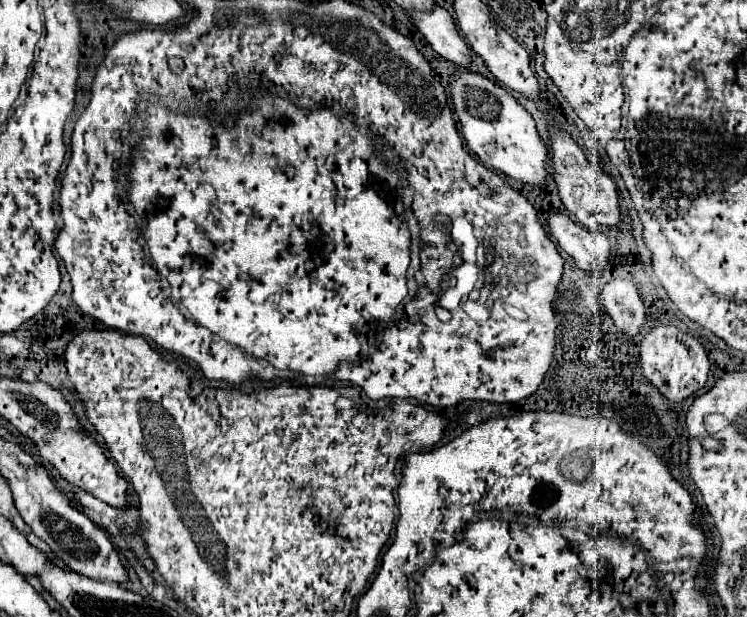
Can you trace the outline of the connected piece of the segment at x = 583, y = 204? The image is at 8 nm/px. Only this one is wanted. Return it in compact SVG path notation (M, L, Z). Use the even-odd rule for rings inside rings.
M554 125L550 131L552 137L552 167L554 167L554 181L558 185L558 193L562 203L566 205L568 213L576 219L576 223L584 227L592 227L592 219L608 229L618 229L622 225L620 207L618 207L618 195L616 185L608 175L596 175L592 167L588 165L582 149L576 145L576 141L562 129L562 125Z

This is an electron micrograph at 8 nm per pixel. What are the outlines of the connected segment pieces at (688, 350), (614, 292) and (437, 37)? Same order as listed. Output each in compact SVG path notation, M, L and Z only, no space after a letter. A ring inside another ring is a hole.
M658 325L654 327L642 341L640 347L640 361L646 379L670 401L680 403L700 391L708 379L708 357L704 347L692 335L680 331L672 325Z
M612 281L602 289L602 305L614 325L628 337L640 333L646 323L646 307L632 283Z
M438 5L434 13L408 13L418 31L428 39L432 49L456 67L470 69L472 53L460 37L450 13Z

